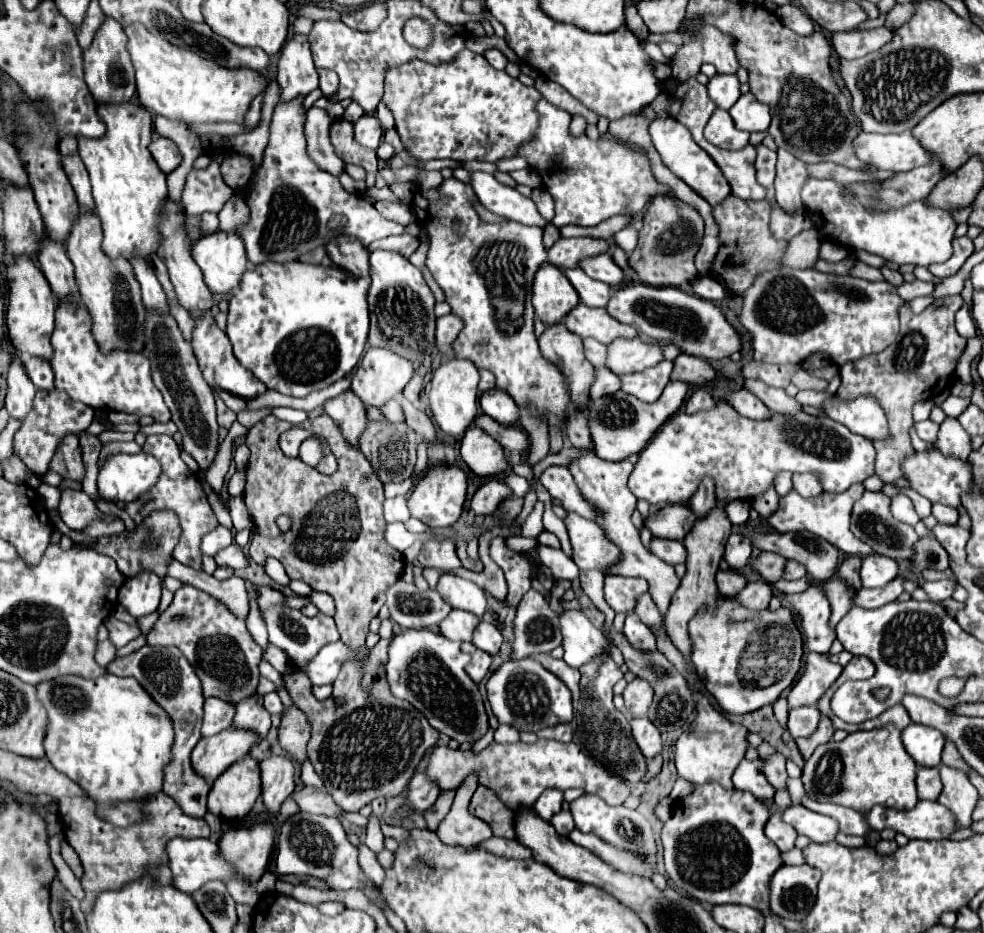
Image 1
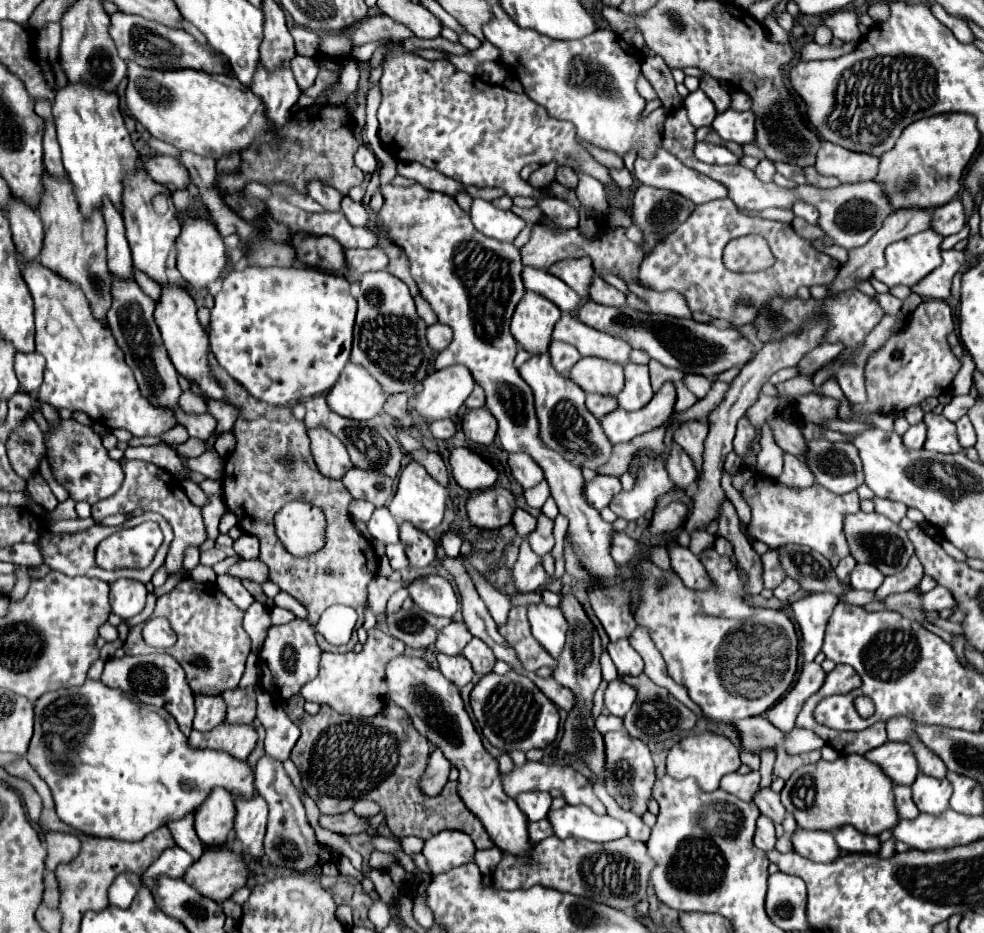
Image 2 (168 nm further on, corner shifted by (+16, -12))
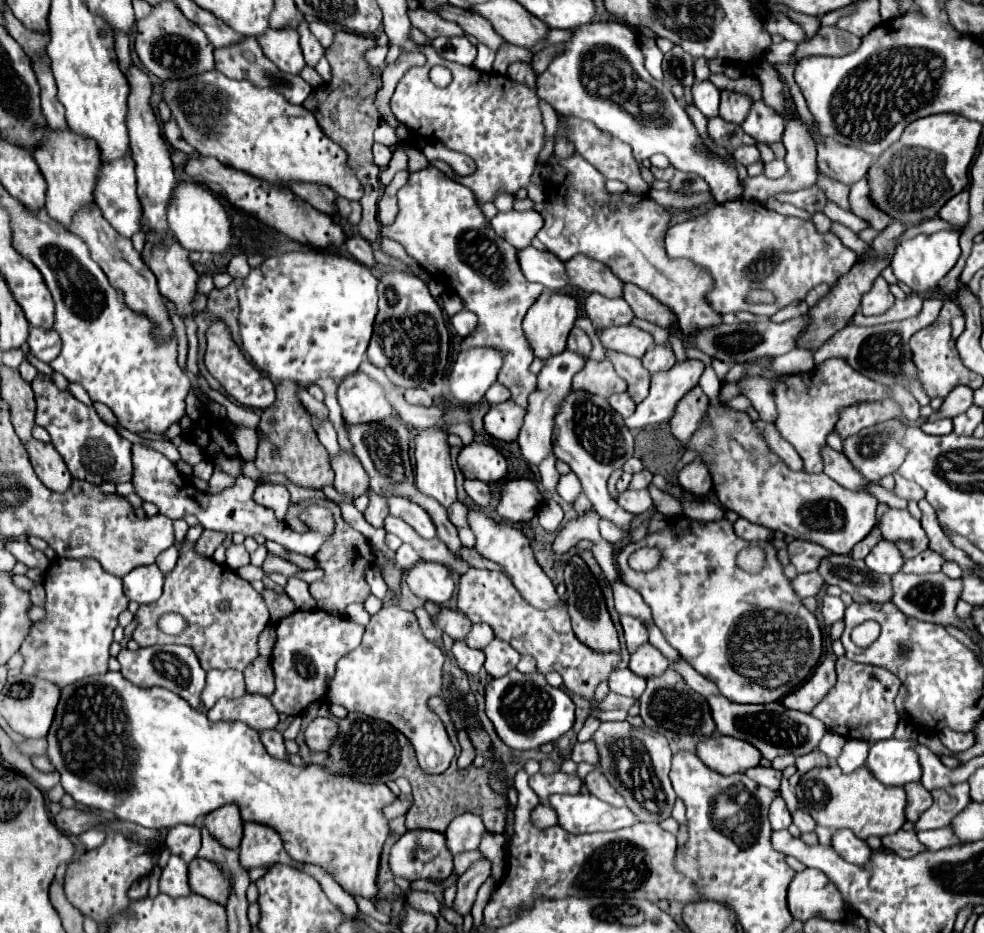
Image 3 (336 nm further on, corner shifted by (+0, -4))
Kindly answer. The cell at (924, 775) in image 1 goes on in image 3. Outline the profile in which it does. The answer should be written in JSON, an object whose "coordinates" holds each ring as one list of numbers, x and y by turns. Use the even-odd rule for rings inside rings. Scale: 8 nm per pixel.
{"coordinates":[[910,782,904,786,906,790,906,820,916,822,922,812,926,812,932,806,932,794,922,786,922,782]]}

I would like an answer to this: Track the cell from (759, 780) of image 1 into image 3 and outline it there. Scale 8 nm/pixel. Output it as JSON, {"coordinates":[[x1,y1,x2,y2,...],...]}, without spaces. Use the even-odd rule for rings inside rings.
{"coordinates":[[754,766,750,770,744,772,750,780,770,788,770,790,778,790,780,786,780,778,782,778,782,772,780,770,774,770,774,768,762,768,762,766]]}

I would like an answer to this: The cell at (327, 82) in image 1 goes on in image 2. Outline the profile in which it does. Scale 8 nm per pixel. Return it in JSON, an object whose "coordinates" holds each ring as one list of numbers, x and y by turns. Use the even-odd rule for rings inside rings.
{"coordinates":[[294,56,290,68,302,90,308,90,312,86,312,82,316,80,316,74,320,70,320,66,316,64,316,58,306,58,306,56]]}

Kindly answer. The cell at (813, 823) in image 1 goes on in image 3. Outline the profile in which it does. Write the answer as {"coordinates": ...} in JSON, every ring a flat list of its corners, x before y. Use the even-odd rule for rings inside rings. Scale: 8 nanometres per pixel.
{"coordinates":[[836,830,832,834,832,846,846,862,852,862,852,864,866,864,868,856,872,854,868,844,856,838,850,830]]}

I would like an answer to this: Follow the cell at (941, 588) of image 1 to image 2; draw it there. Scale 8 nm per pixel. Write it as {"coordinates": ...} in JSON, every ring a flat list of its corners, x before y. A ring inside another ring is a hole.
{"coordinates":[[936,586,934,590,926,592,922,596,922,600,924,600,924,608,928,612,940,612,944,608,954,608,956,606,956,600,952,600,952,594,944,586]]}

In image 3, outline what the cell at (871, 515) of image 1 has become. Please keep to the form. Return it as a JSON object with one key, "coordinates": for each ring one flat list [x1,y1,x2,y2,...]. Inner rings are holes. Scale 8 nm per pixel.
{"coordinates":[[888,510,880,516,878,528,882,538,896,544,902,558,914,558,928,548,926,532,922,530,920,522,910,516,908,510]]}

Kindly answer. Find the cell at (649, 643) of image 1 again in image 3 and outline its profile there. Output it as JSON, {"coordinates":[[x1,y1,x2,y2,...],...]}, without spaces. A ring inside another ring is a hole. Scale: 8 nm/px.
{"coordinates":[[642,644,634,654,630,654,630,670,638,676,660,676,668,668,668,660,652,644]]}

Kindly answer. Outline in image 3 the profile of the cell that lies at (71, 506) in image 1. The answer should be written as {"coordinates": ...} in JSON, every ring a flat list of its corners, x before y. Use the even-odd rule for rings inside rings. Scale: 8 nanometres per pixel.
{"coordinates":[[30,440,26,444,26,450,30,454,30,462,34,466,36,476,46,488,62,494,72,486,72,476,68,472,68,466,64,464,64,460,60,460,60,454,54,450,52,444]]}

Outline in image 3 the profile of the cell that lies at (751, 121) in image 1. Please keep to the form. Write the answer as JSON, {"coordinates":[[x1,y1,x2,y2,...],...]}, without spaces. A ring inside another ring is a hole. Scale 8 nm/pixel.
{"coordinates":[[758,100,752,104,744,124,744,132,756,138,758,142,770,144,770,142,780,142,784,134,784,120,782,116,764,104,764,100]]}

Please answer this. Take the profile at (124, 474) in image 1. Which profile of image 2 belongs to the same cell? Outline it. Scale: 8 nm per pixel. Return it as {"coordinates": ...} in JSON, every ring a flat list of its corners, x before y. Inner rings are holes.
{"coordinates":[[60,418,58,426,50,426,50,430,44,434,44,444,48,446,46,458,50,462,52,476,70,492,72,500,86,500,88,504,96,504,112,496,122,486,122,466,108,456,106,448,102,446,102,438,92,430,92,426]]}

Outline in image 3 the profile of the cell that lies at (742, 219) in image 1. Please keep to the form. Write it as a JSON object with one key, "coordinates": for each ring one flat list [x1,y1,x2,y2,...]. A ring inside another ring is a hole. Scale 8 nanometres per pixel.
{"coordinates":[[748,200,718,204,698,218,672,226,666,232,666,254,668,258,688,258,710,272,714,288,708,292,708,302,718,314,746,310,768,318,790,302,804,300,814,286,822,282,832,286,856,262,856,252,840,244,832,232,818,234,808,220,788,218],[752,288,772,290,776,302,746,304,744,298]]}

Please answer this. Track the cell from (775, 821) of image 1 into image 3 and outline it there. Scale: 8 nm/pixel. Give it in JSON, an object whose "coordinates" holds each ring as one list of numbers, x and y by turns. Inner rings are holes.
{"coordinates":[[780,796,770,806,770,824,772,824,772,830,784,830,792,824,792,816,786,808,786,802]]}

